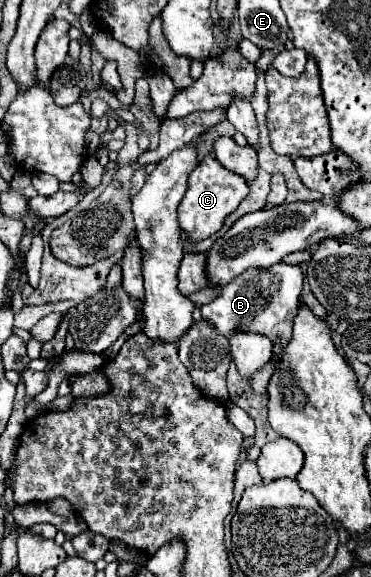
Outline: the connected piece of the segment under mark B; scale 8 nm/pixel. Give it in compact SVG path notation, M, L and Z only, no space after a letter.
M276 263L268 269L248 269L228 283L222 293L200 307L202 317L212 321L224 337L232 337L238 329L250 329L256 333L266 333L270 339L286 343L292 333L292 321L300 307L300 295L304 285L304 273L298 265Z

